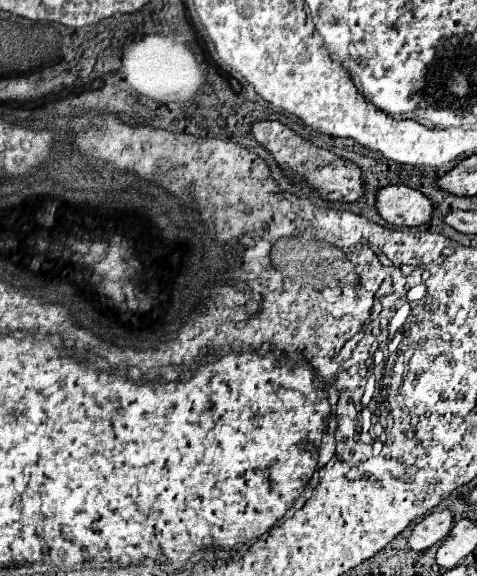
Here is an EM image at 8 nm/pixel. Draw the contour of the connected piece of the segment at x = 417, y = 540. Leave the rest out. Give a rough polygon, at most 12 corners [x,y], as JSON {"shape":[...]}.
{"shape":[[449,510],[427,514],[407,538],[415,552],[431,548],[451,532]]}

